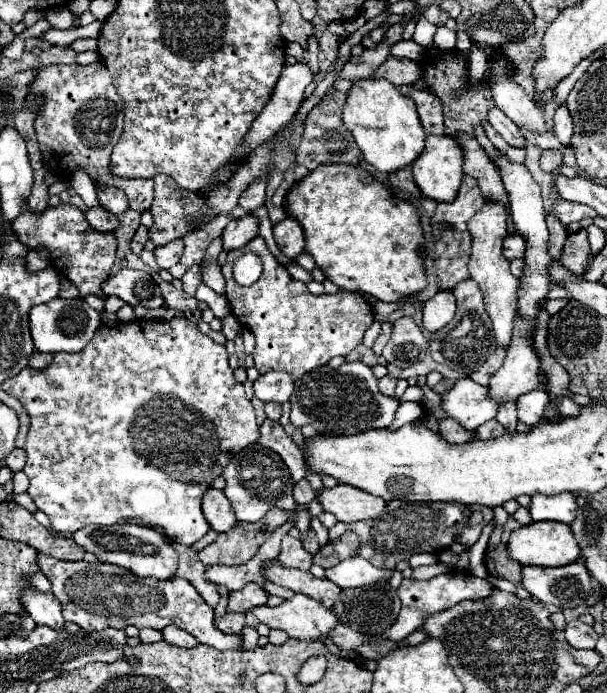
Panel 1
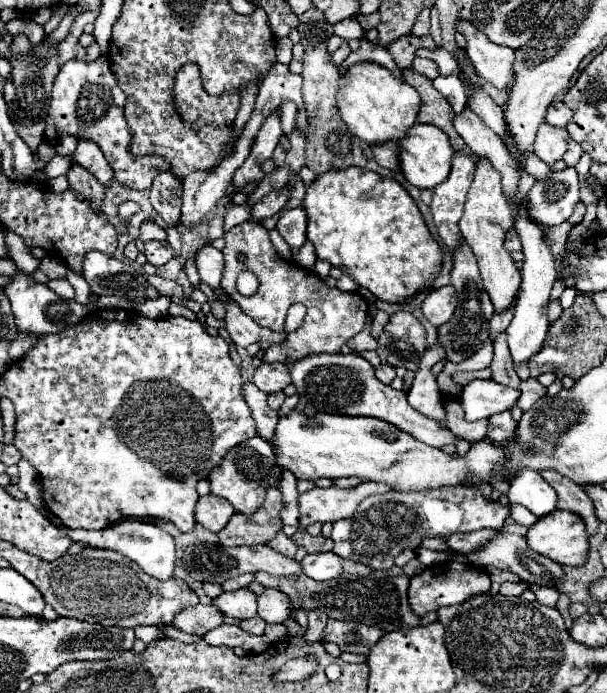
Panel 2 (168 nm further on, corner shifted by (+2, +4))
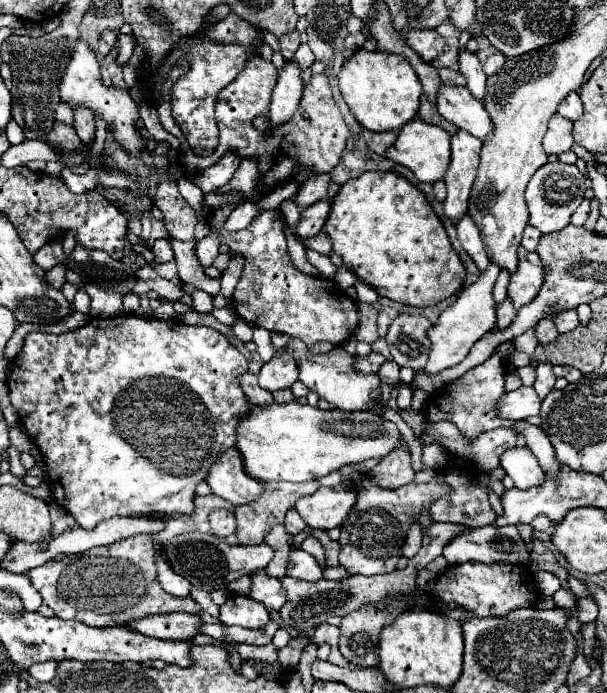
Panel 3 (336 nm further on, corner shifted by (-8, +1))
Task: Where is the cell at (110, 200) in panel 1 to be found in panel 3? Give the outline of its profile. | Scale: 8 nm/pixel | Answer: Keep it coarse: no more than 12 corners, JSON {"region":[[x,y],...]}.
{"region":[[75,110],[75,132],[87,146],[95,142],[95,118]]}

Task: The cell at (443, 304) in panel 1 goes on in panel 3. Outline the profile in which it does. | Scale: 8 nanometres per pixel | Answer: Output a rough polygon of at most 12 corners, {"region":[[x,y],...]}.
{"region":[[489,264],[429,330],[423,374],[459,364],[495,328]]}

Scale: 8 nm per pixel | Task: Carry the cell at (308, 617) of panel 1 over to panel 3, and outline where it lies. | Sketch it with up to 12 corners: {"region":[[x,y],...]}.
{"region":[[265,570],[253,574],[251,594],[267,610],[281,610],[285,592]]}

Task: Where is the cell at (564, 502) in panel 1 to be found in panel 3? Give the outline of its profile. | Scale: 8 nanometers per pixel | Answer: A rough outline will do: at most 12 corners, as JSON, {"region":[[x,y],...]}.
{"region":[[511,448],[501,468],[515,488],[529,490],[545,480],[529,448]]}

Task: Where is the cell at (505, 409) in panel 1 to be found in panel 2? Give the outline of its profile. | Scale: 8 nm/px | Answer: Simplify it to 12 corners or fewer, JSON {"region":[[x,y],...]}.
{"region":[[505,331],[493,341],[491,363],[493,381],[517,389],[521,379],[515,375]]}

